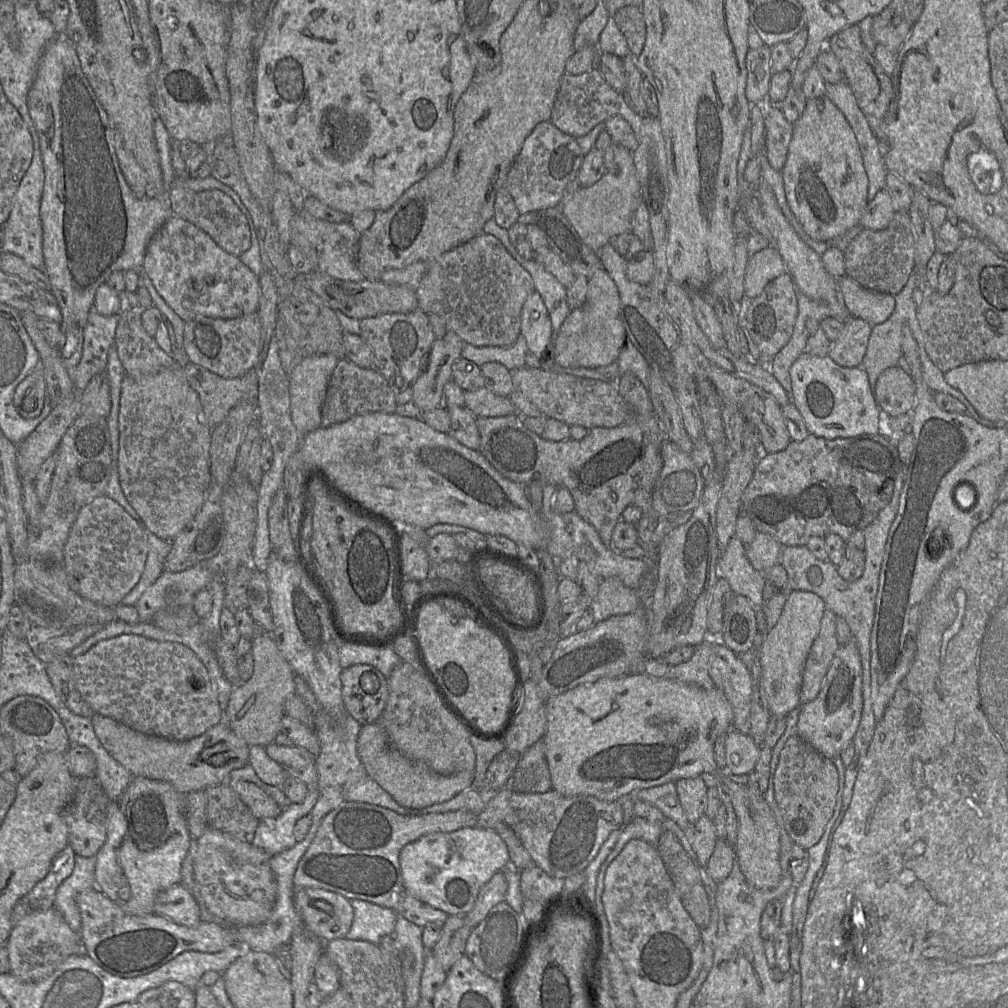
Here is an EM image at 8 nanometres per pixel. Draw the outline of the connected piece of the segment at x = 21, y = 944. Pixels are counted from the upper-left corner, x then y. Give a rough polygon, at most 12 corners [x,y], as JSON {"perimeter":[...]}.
{"perimeter":[[55,907],[22,918],[5,946],[31,982],[82,952]]}

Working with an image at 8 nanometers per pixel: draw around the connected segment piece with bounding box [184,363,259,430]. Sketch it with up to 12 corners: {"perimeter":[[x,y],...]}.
{"perimeter":[[187,363],[184,372],[213,430],[244,397],[258,394],[252,369],[223,378]]}

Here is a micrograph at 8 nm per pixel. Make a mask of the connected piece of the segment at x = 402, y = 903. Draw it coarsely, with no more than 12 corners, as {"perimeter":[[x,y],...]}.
{"perimeter":[[405,891],[393,910],[422,928],[443,926],[445,912]]}

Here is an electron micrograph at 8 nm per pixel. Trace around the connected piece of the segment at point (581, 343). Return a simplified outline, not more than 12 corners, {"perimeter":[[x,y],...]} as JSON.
{"perimeter":[[604,268],[554,343],[561,367],[617,361],[626,341]]}

